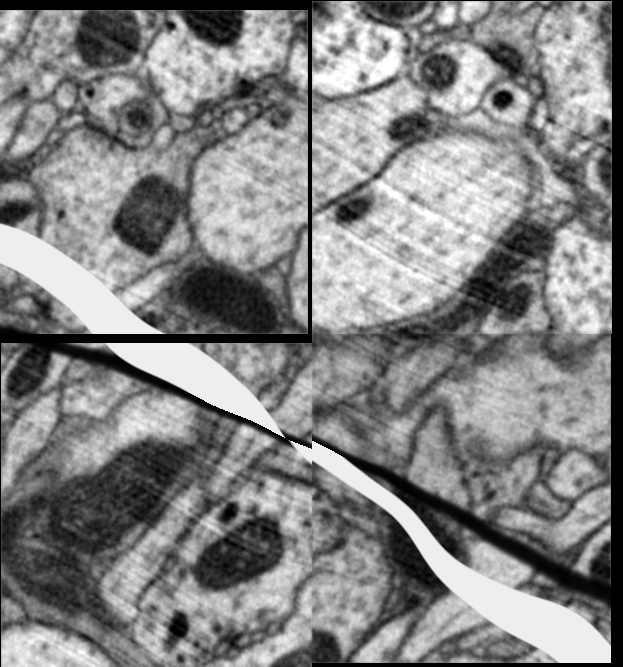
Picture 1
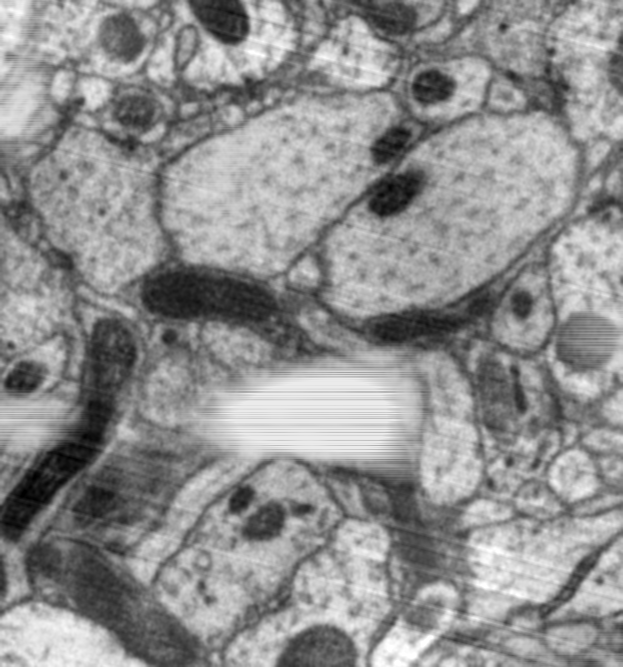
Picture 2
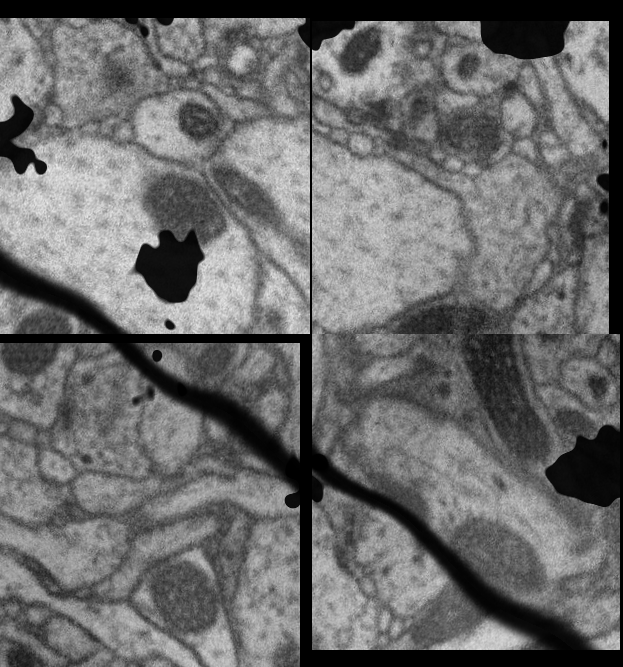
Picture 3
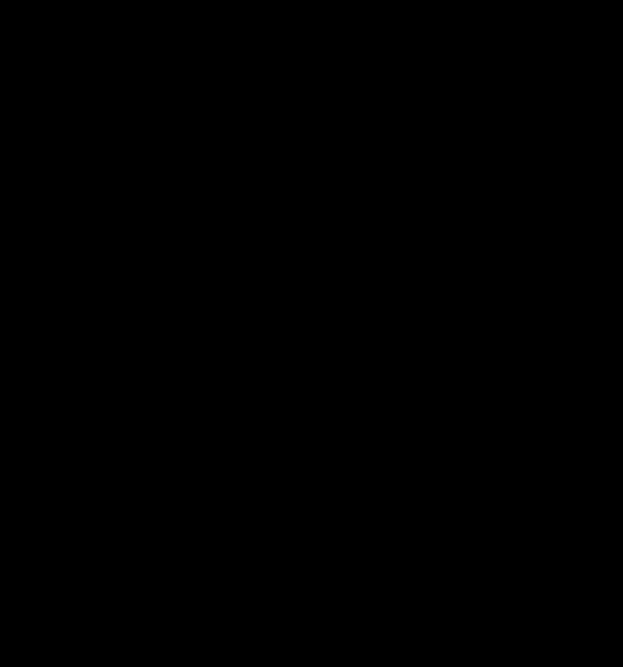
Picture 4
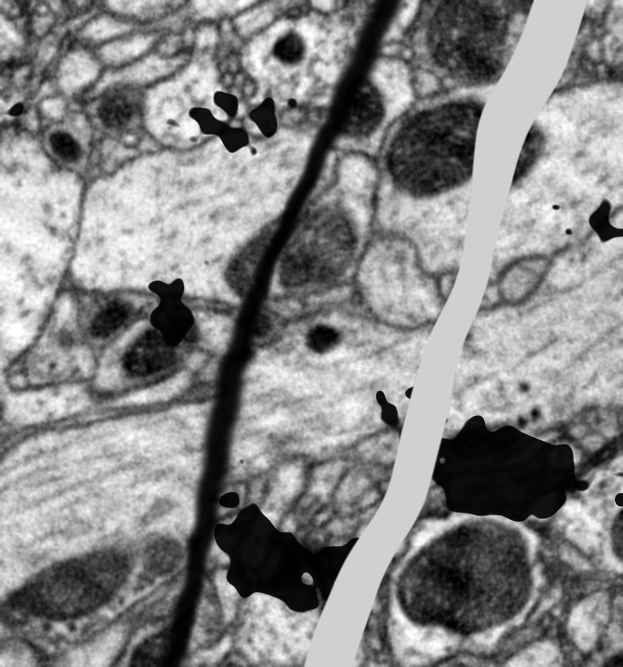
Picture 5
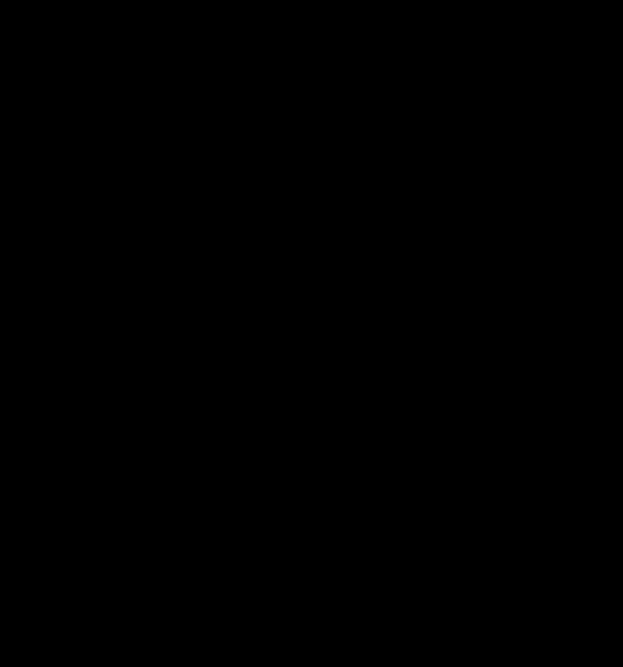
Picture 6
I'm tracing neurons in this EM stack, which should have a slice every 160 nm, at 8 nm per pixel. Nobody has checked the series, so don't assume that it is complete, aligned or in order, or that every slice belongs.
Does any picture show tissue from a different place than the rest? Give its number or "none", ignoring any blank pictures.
none

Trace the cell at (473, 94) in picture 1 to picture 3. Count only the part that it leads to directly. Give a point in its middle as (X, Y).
(181, 124)

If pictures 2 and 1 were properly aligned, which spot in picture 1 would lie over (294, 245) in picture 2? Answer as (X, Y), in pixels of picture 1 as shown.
(296, 250)

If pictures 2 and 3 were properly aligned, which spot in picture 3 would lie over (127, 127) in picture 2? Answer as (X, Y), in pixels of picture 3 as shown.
(476, 154)

